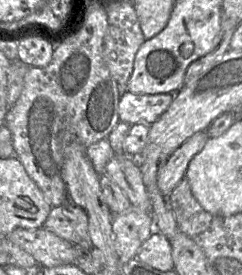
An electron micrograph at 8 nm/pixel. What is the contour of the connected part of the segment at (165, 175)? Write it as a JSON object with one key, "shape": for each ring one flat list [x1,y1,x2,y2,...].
{"shape":[[207,131,197,132,169,156,157,175,158,188,164,194,170,195,178,183,186,176,190,161,204,148,208,139]]}

